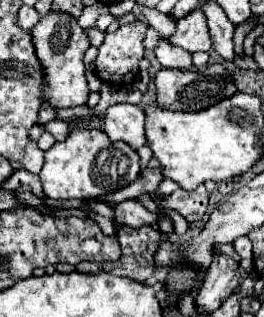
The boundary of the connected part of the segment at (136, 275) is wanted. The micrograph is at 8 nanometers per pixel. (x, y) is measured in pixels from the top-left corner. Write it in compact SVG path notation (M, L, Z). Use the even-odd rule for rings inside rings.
M150 226L140 228L118 228L118 242L122 246L122 256L116 262L80 262L78 272L110 272L114 276L130 278L134 282L144 282L154 272L154 254L160 246L160 232Z

